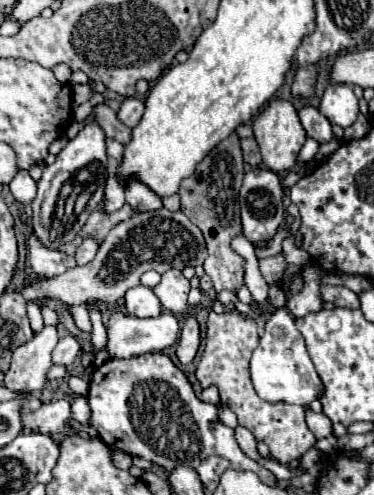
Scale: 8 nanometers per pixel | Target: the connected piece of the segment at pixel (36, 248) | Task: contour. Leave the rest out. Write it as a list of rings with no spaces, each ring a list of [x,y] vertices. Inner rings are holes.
[[[29,220],[29,264],[35,270],[37,276],[41,278],[51,278],[67,272],[69,268],[75,266],[75,258],[59,252],[59,250],[49,250],[45,248],[31,230],[31,220]]]

